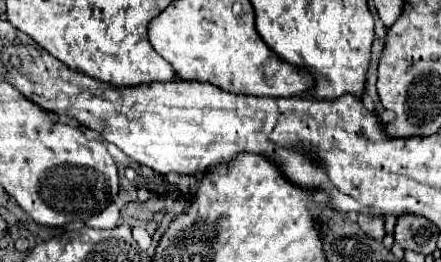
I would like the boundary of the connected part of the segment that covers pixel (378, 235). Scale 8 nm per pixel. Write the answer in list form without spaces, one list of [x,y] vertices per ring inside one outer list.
[[[360,213],[358,215],[358,225],[362,227],[364,233],[368,233],[376,241],[382,241],[384,235],[386,235],[386,231],[384,231],[384,217],[380,217],[380,215],[372,217],[372,215],[362,215]]]

